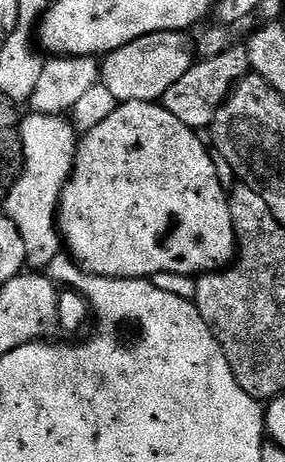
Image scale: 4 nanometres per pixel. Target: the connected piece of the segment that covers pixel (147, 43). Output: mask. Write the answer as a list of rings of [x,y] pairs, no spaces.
[[[179,30],[151,32],[123,44],[123,48],[104,55],[100,63],[100,81],[115,96],[118,103],[157,102],[165,95],[167,88],[187,72],[195,61],[194,39]]]

